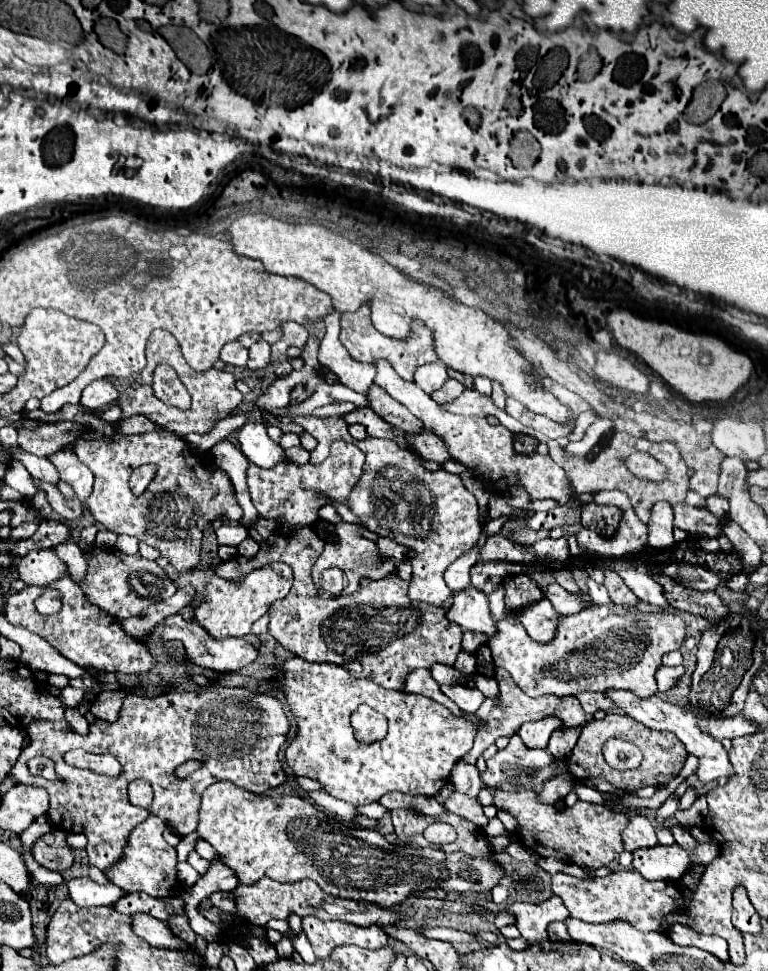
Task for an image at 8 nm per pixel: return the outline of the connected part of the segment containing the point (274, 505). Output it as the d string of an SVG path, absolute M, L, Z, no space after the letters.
M337 440L331 444L331 454L321 464L303 464L297 466L289 460L283 464L275 464L273 468L259 468L255 464L247 470L247 484L251 492L253 506L257 508L259 516L265 520L275 520L279 524L277 532L285 538L291 536L297 528L313 524L319 516L319 508L327 502L343 504L349 508L349 492L355 488L357 480L361 478L365 464L365 454L353 444L345 440Z

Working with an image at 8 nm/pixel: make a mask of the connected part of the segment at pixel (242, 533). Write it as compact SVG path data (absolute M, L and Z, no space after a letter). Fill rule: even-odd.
M237 524L237 526L221 526L221 528L215 530L215 534L217 534L219 544L239 546L247 536L247 528L243 528L241 524Z

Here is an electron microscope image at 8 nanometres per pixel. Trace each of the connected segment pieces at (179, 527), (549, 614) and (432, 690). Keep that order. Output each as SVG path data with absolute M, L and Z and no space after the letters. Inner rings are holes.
M87 430L75 442L73 452L95 476L93 490L83 504L95 522L115 534L135 536L137 540L157 548L161 556L171 560L171 566L177 572L195 570L199 564L203 528L209 522L217 518L227 518L229 522L241 520L243 510L237 504L229 476L221 468L209 472L207 464L199 460L181 436L169 432L145 432L133 436L115 432L113 436L103 436L95 430ZM147 462L157 464L153 484L149 484L141 496L133 496L127 486L127 478L135 466Z
M547 598L539 600L537 604L529 604L515 612L515 616L521 620L527 634L537 642L549 642L555 636L557 628L557 612L553 612L553 606Z
M419 668L419 670L415 670L413 674L409 674L409 676L407 676L407 682L405 682L405 690L407 690L407 692L413 692L413 694L427 696L427 698L431 698L431 700L435 700L435 702L447 706L449 710L453 710L455 716L461 716L461 714L463 714L455 704L451 704L451 700L447 700L447 698L443 696L443 692L439 690L439 684L429 676L429 670Z

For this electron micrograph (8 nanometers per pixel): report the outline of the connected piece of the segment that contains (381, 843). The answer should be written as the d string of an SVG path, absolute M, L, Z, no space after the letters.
M217 782L203 792L197 832L203 840L207 840L217 850L221 862L227 864L237 874L241 884L255 884L263 876L269 876L283 884L309 878L333 896L373 902L381 908L393 908L409 894L427 888L443 888L445 892L461 892L461 894L491 892L505 876L503 864L491 856L473 858L465 852L447 854L433 848L425 850L413 846L395 846L387 842L377 830L339 824L337 820L329 818L325 812L317 810L305 798L251 794L231 782Z

